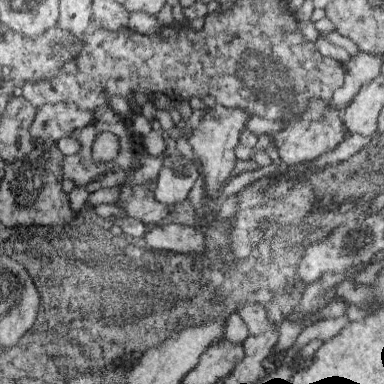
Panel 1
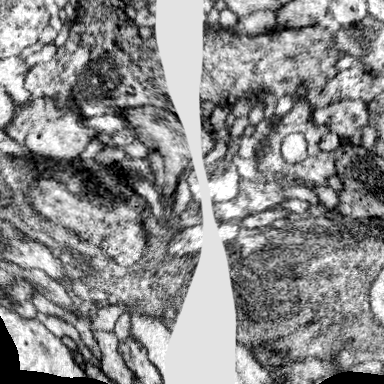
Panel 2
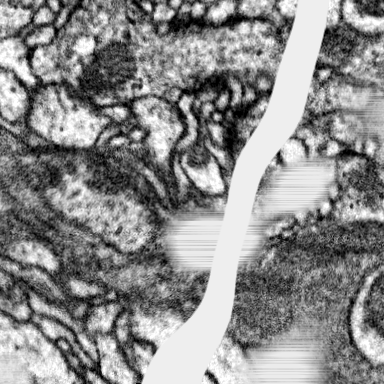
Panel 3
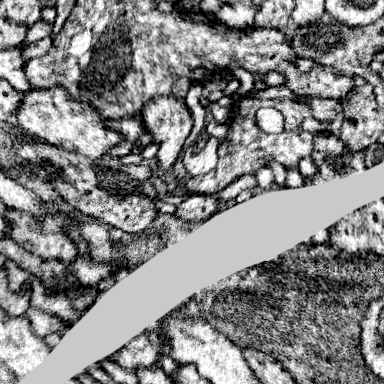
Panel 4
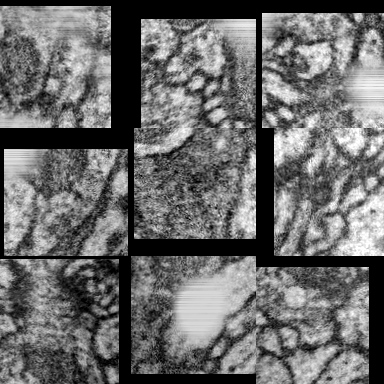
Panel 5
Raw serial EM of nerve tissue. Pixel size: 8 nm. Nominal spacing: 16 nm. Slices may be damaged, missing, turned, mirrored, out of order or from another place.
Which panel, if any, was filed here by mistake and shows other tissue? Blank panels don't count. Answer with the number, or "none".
none

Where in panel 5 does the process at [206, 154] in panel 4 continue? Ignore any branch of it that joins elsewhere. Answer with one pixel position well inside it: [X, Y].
[309, 61]

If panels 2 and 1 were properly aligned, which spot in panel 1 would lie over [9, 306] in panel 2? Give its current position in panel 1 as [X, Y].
[371, 309]

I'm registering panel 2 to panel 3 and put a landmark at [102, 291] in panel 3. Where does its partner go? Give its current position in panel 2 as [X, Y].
[103, 296]

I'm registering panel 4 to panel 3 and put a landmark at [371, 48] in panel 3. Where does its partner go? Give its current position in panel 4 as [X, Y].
[354, 41]

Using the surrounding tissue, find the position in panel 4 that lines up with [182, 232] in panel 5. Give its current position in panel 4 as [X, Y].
[256, 311]

